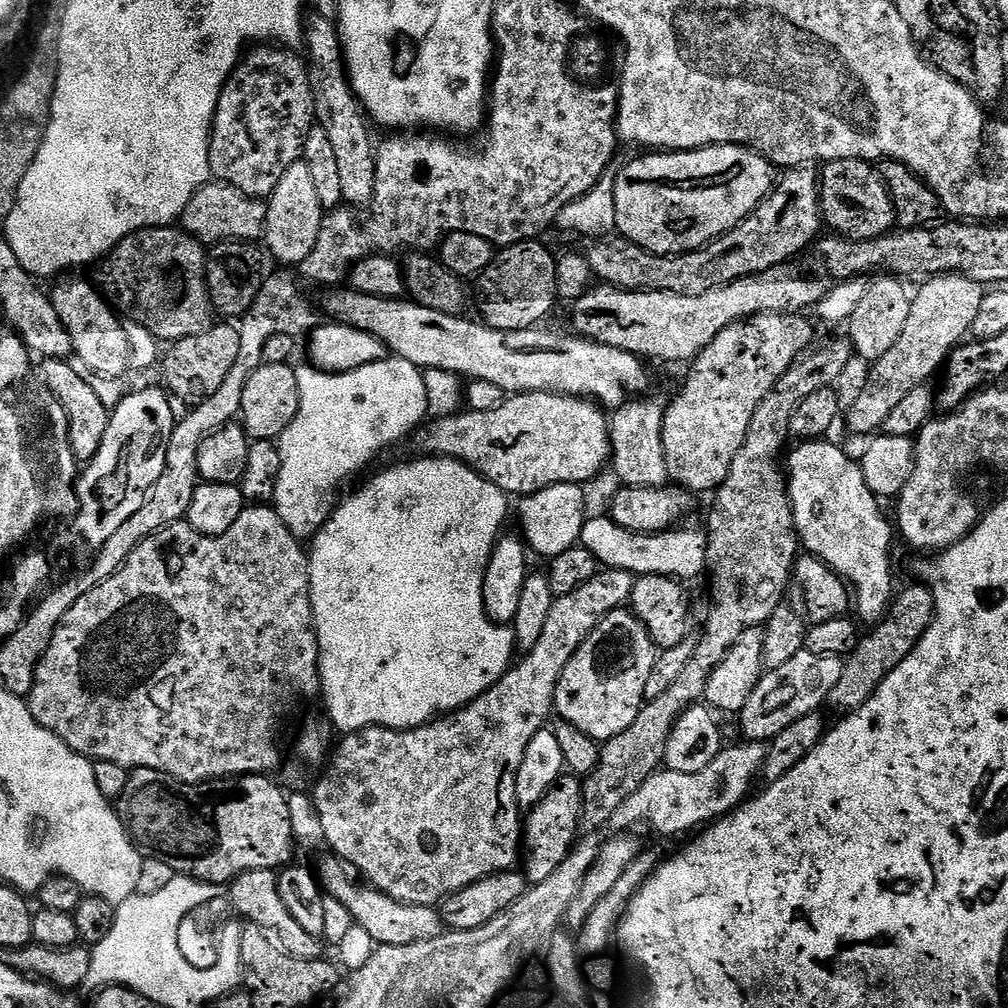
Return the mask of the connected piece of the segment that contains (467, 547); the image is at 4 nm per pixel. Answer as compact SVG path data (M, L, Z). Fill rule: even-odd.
M389 355L387 359L375 361L362 366L353 372L334 373L319 371L312 366L296 368L298 378L298 394L300 405L294 422L280 435L279 445L282 454L282 470L278 473L278 486L274 490L272 504L278 518L296 535L297 538L312 536L320 528L320 533L312 540L312 548L308 552L308 573L310 574L310 602L316 623L316 637L320 647L320 687L322 701L328 707L327 719L337 733L347 734L360 732L363 728L421 728L431 720L437 719L438 714L448 714L470 703L481 696L492 684L502 679L513 663L512 654L517 651L515 634L511 627L493 624L488 619L484 603L482 602L482 586L484 585L484 571L488 559L492 557L492 550L501 535L500 527L508 516L509 497L498 486L494 486L485 476L472 471L459 460L449 460L446 456L424 456L420 460L408 460L405 464L396 464L385 472L380 472L361 492L356 492L345 504L336 508L336 513L324 524L328 516L328 496L336 492L339 484L347 482L351 476L356 476L383 448L396 444L400 439L421 427L425 419L424 411L429 408L433 417L450 416L459 413L462 408L462 380L450 370L434 370L426 368L421 371L400 356Z

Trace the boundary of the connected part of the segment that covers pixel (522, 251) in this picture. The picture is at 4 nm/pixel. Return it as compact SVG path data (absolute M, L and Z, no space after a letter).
M539 239L525 240L522 244L511 244L509 248L500 248L495 253L495 260L479 277L478 283L484 291L483 323L494 330L526 330L535 328L552 312L552 307L558 303L556 292L556 262L557 257Z

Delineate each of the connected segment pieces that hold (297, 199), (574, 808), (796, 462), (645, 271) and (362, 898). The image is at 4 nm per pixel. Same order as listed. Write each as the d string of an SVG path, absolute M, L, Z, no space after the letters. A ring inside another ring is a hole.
M303 158L294 162L294 166L286 170L286 174L282 174L282 179L278 181L278 186L274 186L272 195L267 197L266 203L268 209L263 243L268 244L274 259L284 263L281 265L300 265L308 257L310 250L314 250L314 242L318 242L318 230L326 215L322 202L318 202L318 193L310 175L310 166L306 166Z
M564 774L534 807L527 809L522 820L522 871L529 885L546 882L546 878L550 878L572 852L582 828L583 793L581 777Z
M821 438L819 440L810 440L807 442L797 443L787 453L786 456L786 479L788 482L788 497L792 503L794 510L794 522L796 523L796 532L800 535L800 543L803 551L809 556L817 556L819 560L828 564L837 572L849 585L851 591L854 593L854 612L857 612L864 620L872 620L871 622L879 622L884 619L884 614L888 610L888 605L894 599L894 587L892 588L892 536L894 540L894 528L888 520L884 517L884 512L880 509L881 501L870 490L870 486L866 486L866 478L862 474L859 463L854 459L851 460L842 449L836 444L827 444L827 439Z
M812 166L789 168L781 176L784 177L781 180L779 177L767 198L739 226L692 252L659 256L623 238L604 238L593 243L596 245L586 252L593 277L615 288L629 288L631 292L702 294L714 290L714 286L726 286L738 278L795 261L796 255L821 235L822 180Z
M327 855L320 860L320 872L318 871L320 888L327 895L334 897L338 902L342 902L342 906L346 906L346 910L350 910L353 924L366 930L373 945L408 946L423 940L438 938L440 933L445 931L444 919L440 917L439 911L435 907L426 904L398 902L386 893L361 883L356 869L347 864L346 861L341 860L339 856Z

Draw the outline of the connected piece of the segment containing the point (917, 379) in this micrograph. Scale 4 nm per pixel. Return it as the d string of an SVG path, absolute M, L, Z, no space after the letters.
M946 272L943 276L925 279L917 288L920 289L915 289L910 306L910 319L906 322L906 330L902 330L902 338L898 338L894 350L882 354L882 358L871 365L872 373L869 374L868 381L861 386L860 393L852 400L852 405L849 408L847 405L848 428L860 436L871 437L879 433L884 427L886 417L898 407L902 398L906 398L910 390L925 387L929 383L928 379L945 367L948 357L965 343L966 337L971 333L974 318L978 318L978 310L982 307L985 294L985 289L977 280L961 276L958 272Z

